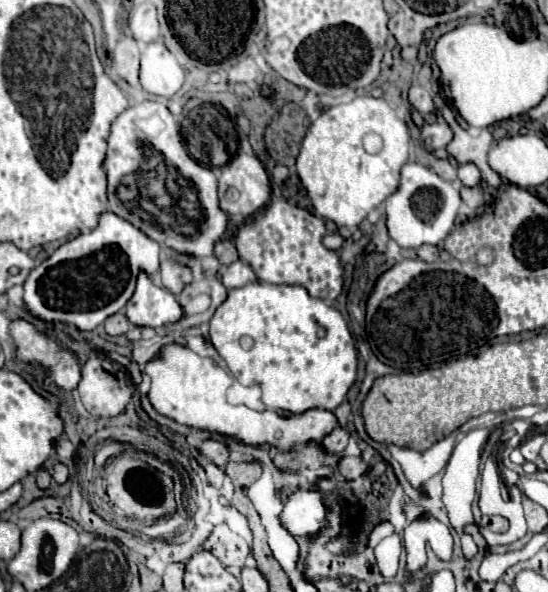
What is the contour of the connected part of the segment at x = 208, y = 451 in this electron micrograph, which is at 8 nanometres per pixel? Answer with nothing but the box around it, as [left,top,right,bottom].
[197,440,227,468]

